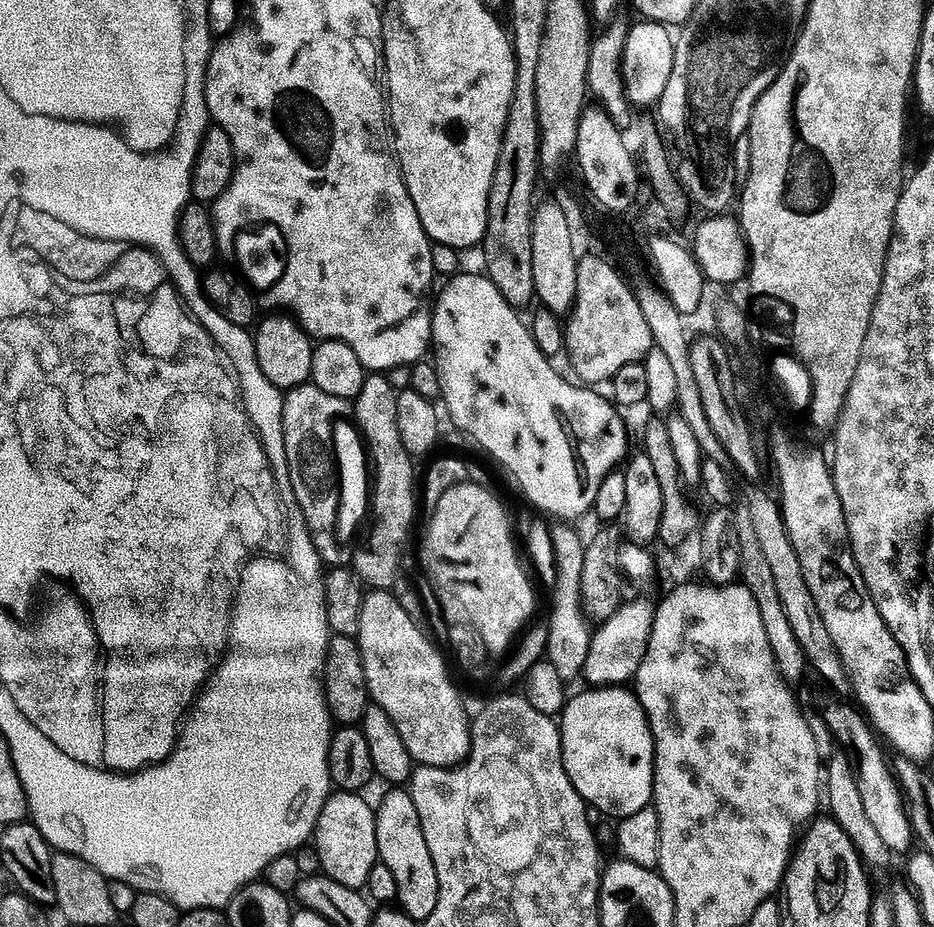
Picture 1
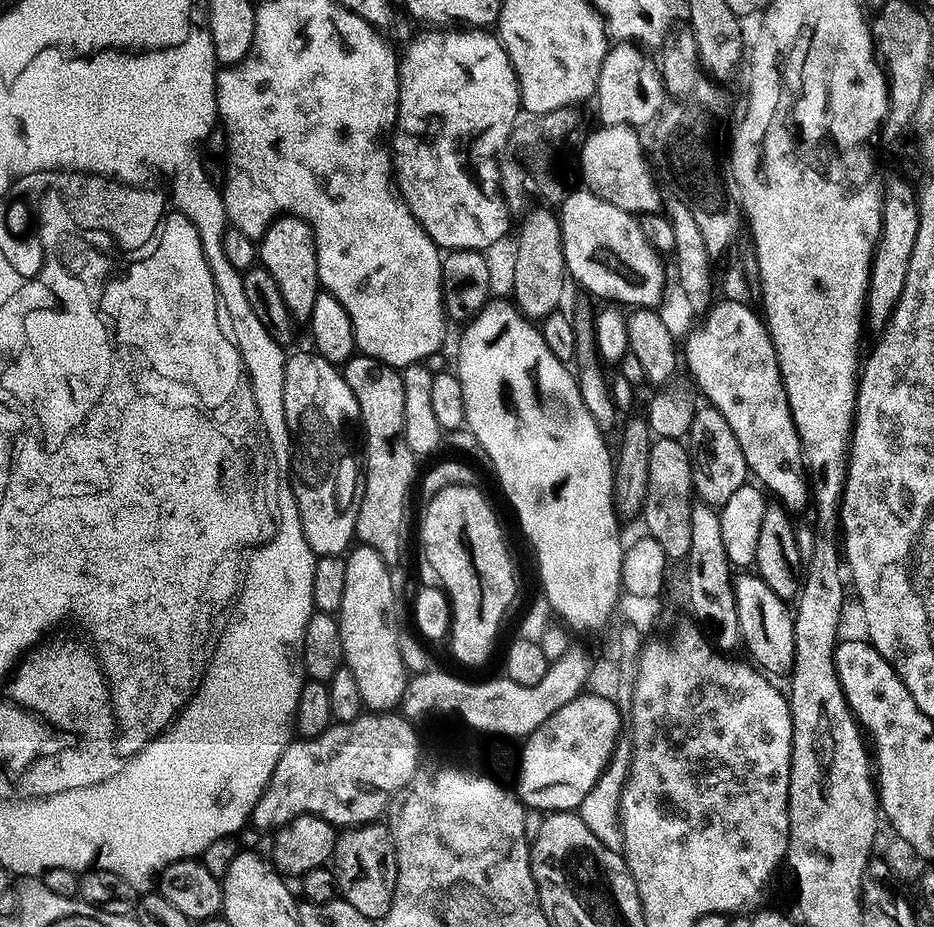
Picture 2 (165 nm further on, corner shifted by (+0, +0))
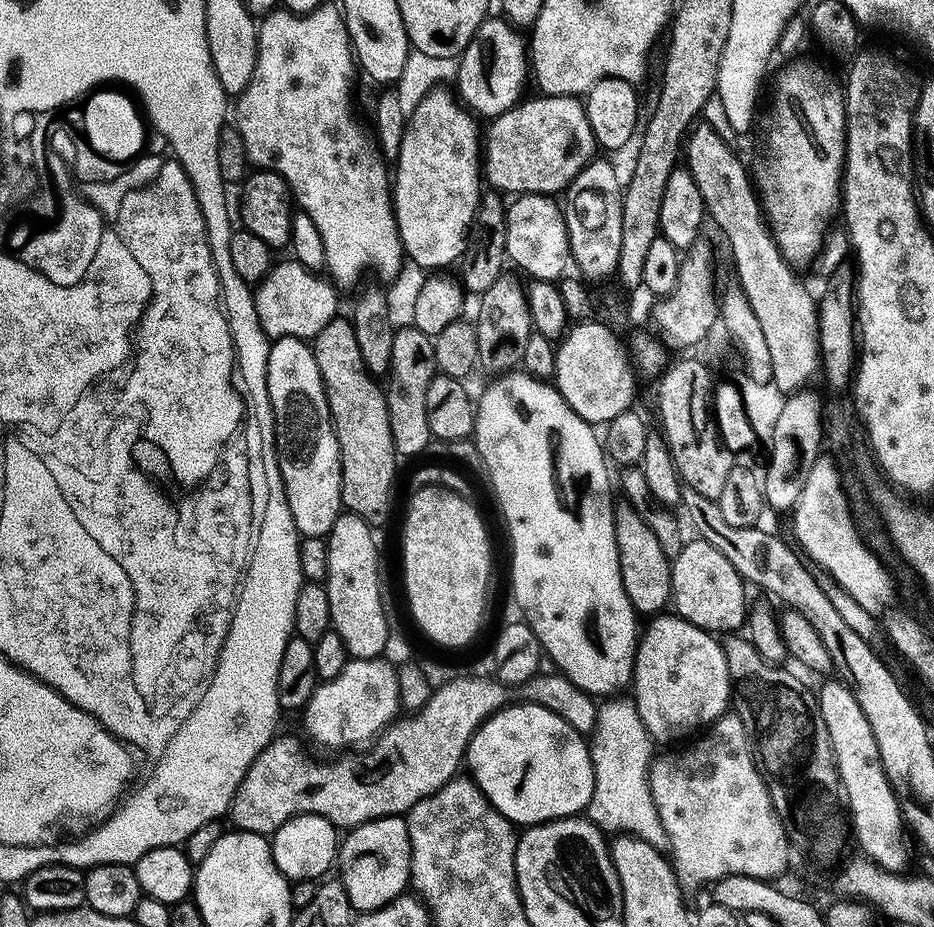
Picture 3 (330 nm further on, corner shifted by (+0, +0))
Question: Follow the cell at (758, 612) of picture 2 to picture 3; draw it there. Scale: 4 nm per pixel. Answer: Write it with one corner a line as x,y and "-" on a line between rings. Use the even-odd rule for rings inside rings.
691,539
673,559
672,604
675,613
704,632
728,636
741,631
747,625
750,612
746,590
747,583
736,568
704,539

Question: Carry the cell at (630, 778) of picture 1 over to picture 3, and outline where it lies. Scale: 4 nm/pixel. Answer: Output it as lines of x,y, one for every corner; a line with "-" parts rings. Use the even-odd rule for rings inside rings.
518,702
493,715
471,740
466,764
488,801
522,828
577,817
593,800
589,743
565,719
537,704

